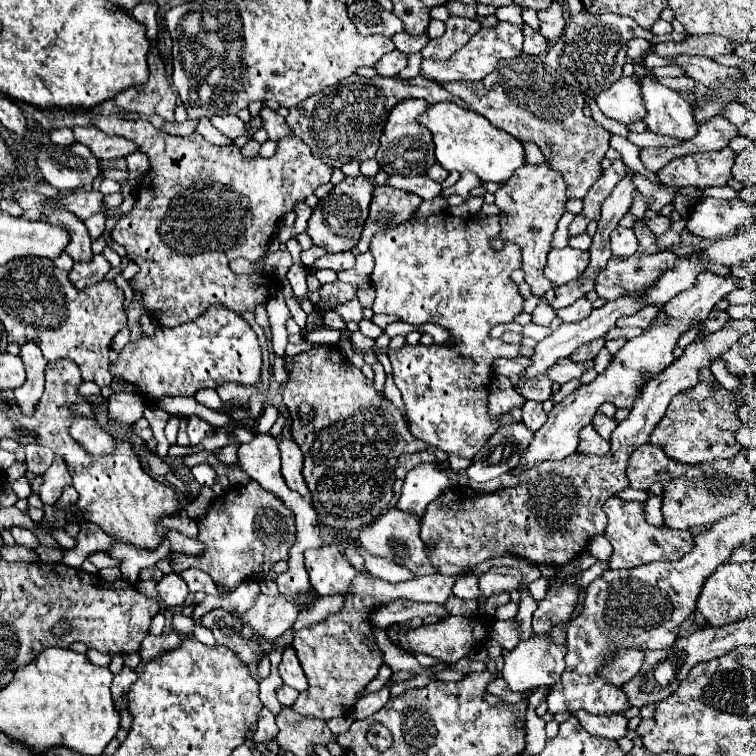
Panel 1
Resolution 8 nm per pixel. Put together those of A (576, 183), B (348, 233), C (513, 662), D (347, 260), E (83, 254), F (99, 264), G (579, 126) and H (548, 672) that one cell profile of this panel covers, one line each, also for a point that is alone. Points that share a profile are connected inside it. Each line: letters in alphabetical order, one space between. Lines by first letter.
A G
B
C H
D
E
F

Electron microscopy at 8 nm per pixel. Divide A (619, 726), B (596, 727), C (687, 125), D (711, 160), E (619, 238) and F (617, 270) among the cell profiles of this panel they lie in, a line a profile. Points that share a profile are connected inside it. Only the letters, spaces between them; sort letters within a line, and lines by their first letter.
A B
C
D
E
F

